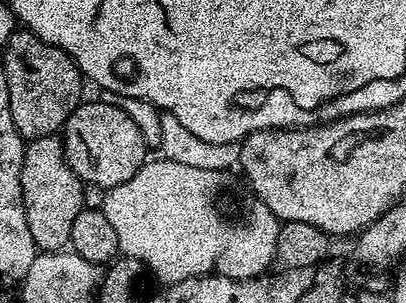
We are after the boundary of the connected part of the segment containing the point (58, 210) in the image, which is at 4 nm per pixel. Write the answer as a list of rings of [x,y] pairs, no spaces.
[[[60,135],[35,138],[25,146],[21,167],[21,197],[27,218],[27,230],[35,238],[41,252],[64,249],[71,238],[71,226],[81,209],[85,184],[75,174],[65,157],[65,145]]]

